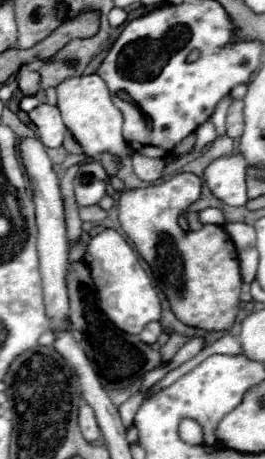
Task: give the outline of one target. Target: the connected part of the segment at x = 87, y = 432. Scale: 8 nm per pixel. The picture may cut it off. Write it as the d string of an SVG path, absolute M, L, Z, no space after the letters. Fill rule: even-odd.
M83 404L79 408L79 428L81 428L81 434L87 442L97 442L101 440L101 430L97 426L97 420L95 420L95 414L91 410L91 406Z

